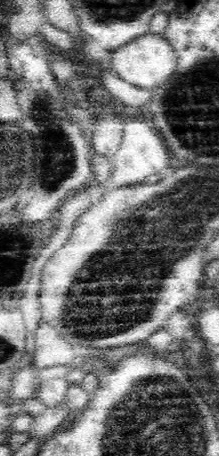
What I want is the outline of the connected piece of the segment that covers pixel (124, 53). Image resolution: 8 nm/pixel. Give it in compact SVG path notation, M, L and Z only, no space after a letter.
M150 32L135 39L134 42L125 44L113 53L110 68L119 75L119 78L129 82L129 84L134 84L137 88L155 90L171 78L173 71L177 68L177 55L175 55L173 47L159 33Z

